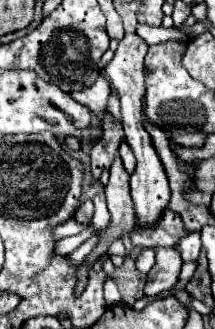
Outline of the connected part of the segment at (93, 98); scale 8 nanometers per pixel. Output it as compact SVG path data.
M98 77L98 81L92 87L84 89L80 93L70 93L70 95L74 101L86 105L96 117L104 119L108 115L106 109L108 109L108 99L110 99L110 85L108 85L106 77Z

